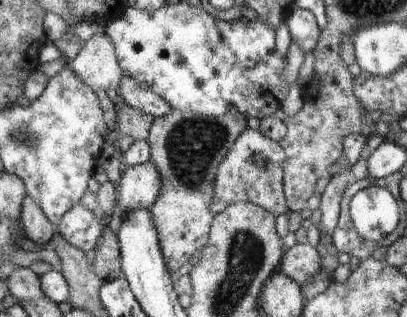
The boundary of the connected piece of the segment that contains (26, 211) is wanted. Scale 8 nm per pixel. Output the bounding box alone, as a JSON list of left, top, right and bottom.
[20,194,56,249]

